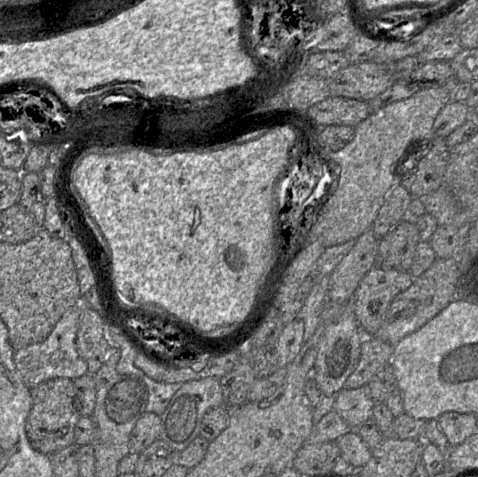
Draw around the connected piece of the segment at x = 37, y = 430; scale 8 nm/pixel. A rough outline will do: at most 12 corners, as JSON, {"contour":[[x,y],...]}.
{"contour":[[73,380],[30,389],[27,438],[52,455],[74,444]]}

